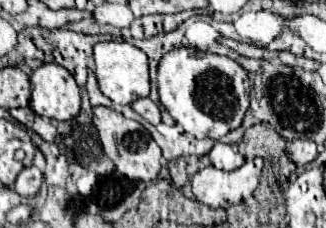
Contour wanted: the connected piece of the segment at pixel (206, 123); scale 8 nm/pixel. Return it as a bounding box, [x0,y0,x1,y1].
[157,48,251,138]

